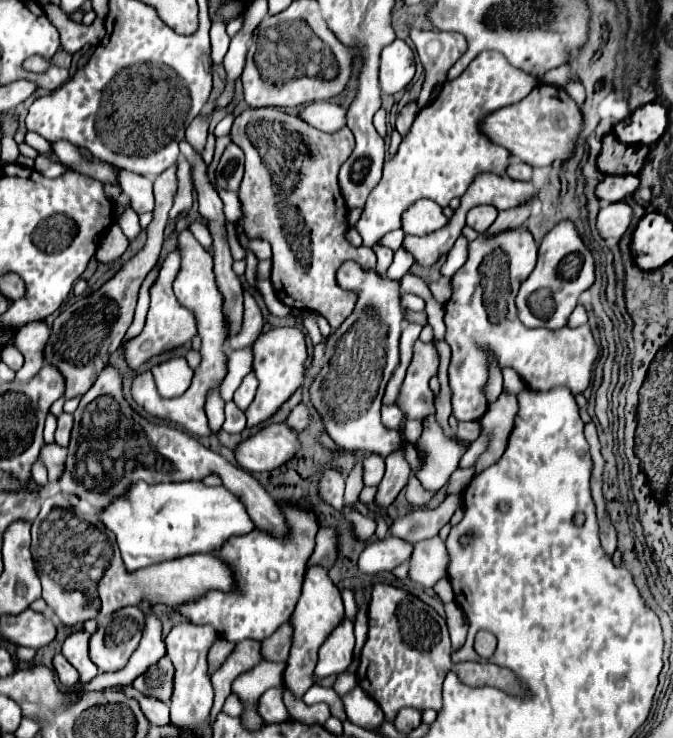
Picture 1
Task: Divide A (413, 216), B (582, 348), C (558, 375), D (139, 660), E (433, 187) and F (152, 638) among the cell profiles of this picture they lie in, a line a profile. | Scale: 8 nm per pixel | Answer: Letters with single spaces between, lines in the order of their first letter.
A
B C
D F
E

